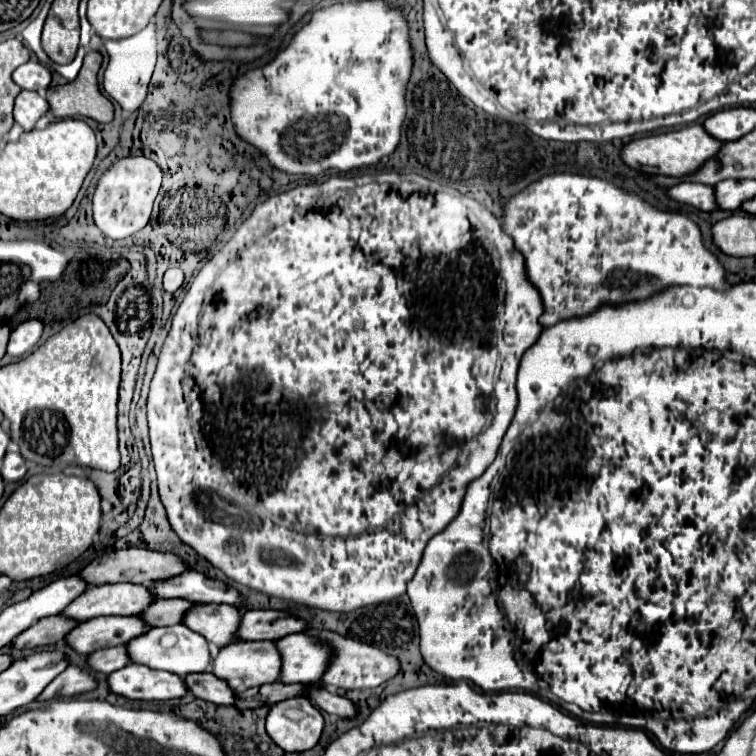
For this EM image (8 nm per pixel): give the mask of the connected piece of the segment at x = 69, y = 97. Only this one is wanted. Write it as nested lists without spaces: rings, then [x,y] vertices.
[[[92,50],[86,54],[84,66],[74,82],[48,88],[46,100],[58,118],[86,116],[96,122],[112,122],[114,106],[98,88],[100,66],[102,56]]]

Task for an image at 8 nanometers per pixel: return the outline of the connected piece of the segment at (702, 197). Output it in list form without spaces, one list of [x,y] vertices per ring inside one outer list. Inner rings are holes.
[[[680,182],[670,188],[670,198],[682,202],[682,204],[692,204],[694,208],[700,208],[704,212],[716,210],[716,196],[714,196],[714,186],[700,186],[698,182]]]

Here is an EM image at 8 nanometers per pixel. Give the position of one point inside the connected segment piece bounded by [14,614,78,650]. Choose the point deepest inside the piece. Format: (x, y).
(52, 630)

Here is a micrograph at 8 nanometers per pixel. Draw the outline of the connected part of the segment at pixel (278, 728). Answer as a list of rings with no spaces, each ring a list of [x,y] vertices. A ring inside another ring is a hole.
[[[298,696],[274,704],[266,718],[268,736],[284,752],[306,752],[320,740],[324,718],[308,698]]]

